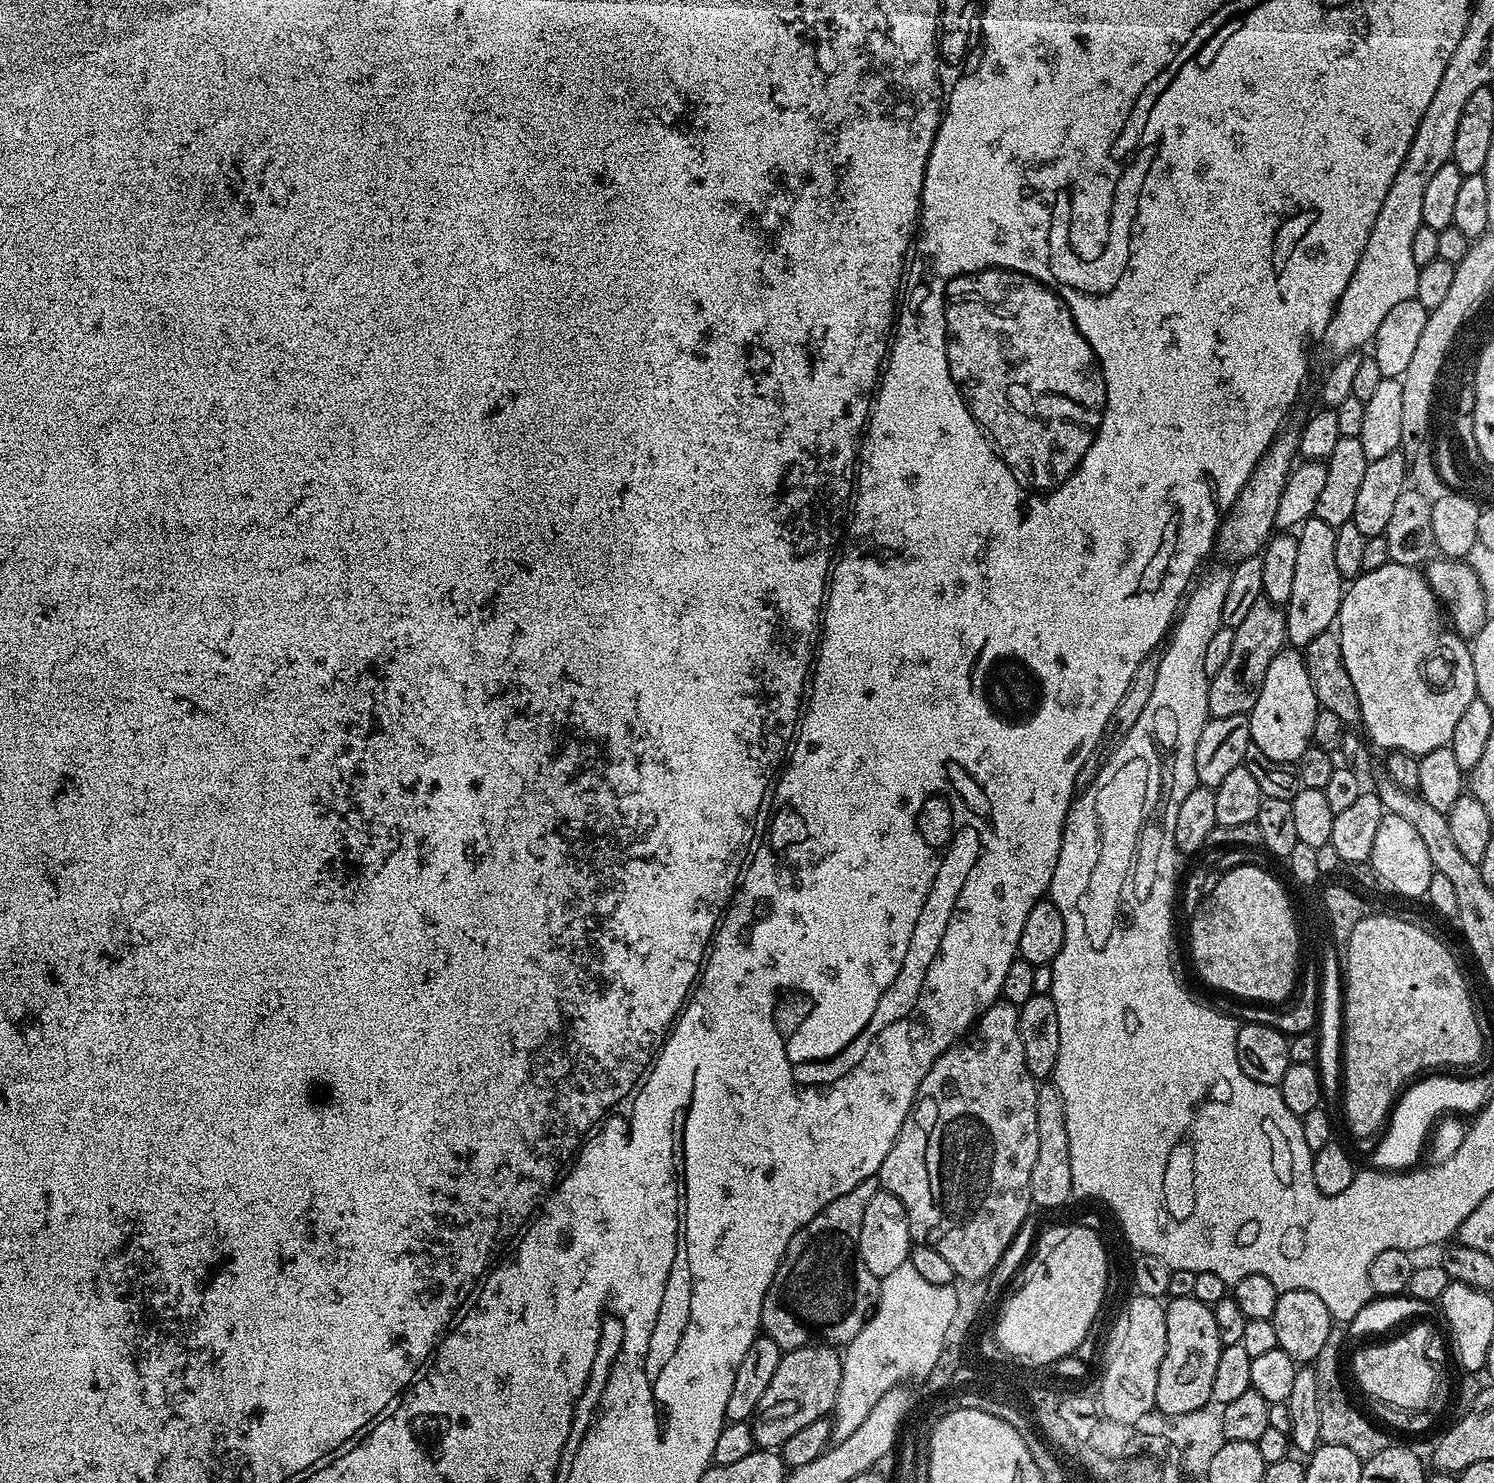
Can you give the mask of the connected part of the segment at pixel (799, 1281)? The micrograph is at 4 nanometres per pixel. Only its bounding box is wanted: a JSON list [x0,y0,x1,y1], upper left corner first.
[760,1179,881,1350]

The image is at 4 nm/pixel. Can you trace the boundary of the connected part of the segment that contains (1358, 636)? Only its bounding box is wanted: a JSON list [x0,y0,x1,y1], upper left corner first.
[1338,562,1477,758]

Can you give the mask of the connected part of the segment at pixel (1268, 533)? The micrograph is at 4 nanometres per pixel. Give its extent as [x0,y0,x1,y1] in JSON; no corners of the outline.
[1218,431,1300,562]

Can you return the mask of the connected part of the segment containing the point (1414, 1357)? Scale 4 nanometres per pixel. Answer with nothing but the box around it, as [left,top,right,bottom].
[1352,1322,1434,1410]

